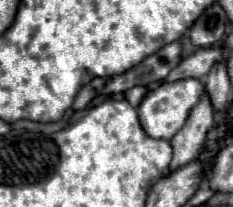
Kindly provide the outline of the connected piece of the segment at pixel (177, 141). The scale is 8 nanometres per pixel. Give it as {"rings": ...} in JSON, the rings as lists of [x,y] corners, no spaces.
{"rings":[[[202,95],[200,103],[192,109],[186,125],[172,137],[170,145],[174,149],[172,155],[172,163],[170,163],[170,173],[180,169],[182,165],[188,165],[190,161],[194,161],[206,141],[206,133],[212,129],[214,125],[214,111],[212,105],[208,101],[206,95]]]}

